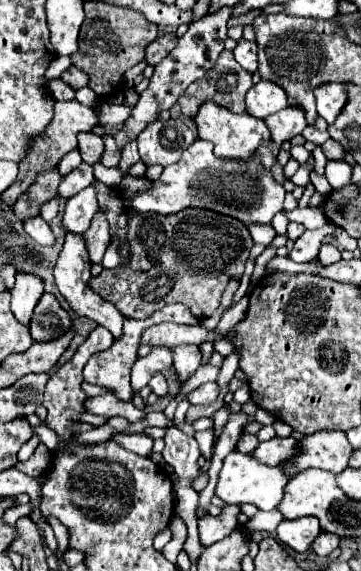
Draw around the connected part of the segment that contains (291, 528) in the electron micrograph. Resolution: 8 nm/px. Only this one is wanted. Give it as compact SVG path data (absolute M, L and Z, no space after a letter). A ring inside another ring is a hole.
M300 517L296 521L282 521L276 533L284 545L292 547L298 553L304 553L308 551L310 543L318 537L320 523L316 517Z

